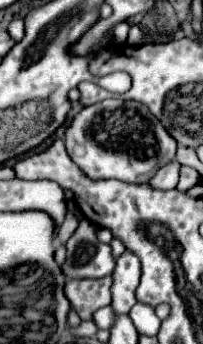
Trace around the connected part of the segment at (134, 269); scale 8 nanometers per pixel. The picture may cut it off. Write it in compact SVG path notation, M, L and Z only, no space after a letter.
M128 250L116 262L112 272L112 308L114 312L128 314L136 304L136 286L140 280L140 262Z

